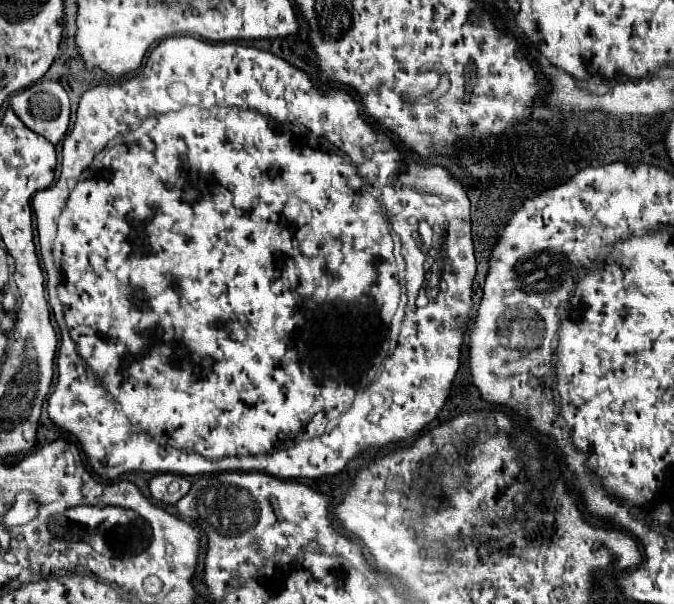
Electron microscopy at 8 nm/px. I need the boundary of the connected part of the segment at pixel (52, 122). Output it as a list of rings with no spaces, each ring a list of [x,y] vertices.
[[[39,81],[13,95],[9,107],[37,135],[57,145],[69,129],[69,97],[57,81]]]

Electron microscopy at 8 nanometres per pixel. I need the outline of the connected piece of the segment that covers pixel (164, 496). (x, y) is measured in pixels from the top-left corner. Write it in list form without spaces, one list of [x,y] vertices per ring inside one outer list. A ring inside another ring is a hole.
[[[159,473],[159,475],[155,475],[155,477],[149,481],[149,493],[151,493],[151,497],[153,497],[155,501],[161,501],[161,503],[177,503],[177,501],[189,491],[189,487],[191,487],[191,483],[189,483],[185,477],[173,475],[173,473]],[[171,481],[179,481],[181,489],[179,489],[177,493],[169,493],[169,491],[167,491],[167,485],[169,485]]]

